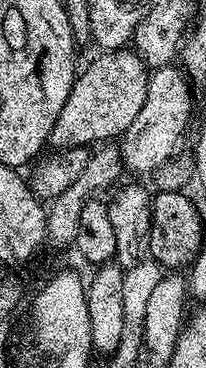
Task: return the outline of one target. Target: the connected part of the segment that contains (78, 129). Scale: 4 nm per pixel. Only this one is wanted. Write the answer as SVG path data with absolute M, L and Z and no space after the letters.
M117 47L112 51L101 51L97 54L98 57L82 73L80 70L74 76L71 95L67 95L67 103L63 103L63 111L59 111L59 119L55 119L55 127L51 127L49 145L54 150L60 151L80 145L93 147L98 143L116 142L124 137L127 127L135 123L135 115L143 111L143 99L147 99L147 83L151 70L143 63L141 56L129 47Z

